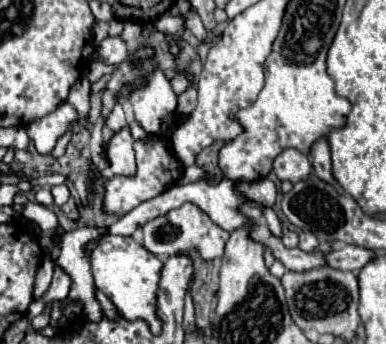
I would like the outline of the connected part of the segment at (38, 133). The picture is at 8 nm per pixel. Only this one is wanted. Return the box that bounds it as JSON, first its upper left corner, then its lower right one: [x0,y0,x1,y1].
[25,102,87,154]

